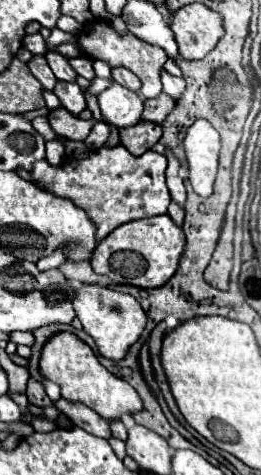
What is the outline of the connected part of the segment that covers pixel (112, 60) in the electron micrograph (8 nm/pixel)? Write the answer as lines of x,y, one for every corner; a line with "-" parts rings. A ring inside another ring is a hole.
95,19
83,27
83,31
79,33
79,45
81,45
83,53
91,59
101,59
101,61
109,63
111,67
131,69
143,83
137,93
141,99
153,99
161,93
161,69
167,61
167,55
163,53
163,49
159,49
155,45
147,45
145,41
139,41
133,33
127,33
121,37
107,21
99,21
99,19

